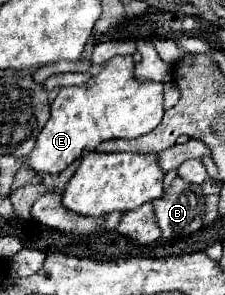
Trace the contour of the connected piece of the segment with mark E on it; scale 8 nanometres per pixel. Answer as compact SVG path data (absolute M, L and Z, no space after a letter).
M115 55L107 61L105 69L93 77L85 87L63 87L51 105L51 115L47 125L41 129L35 149L27 157L27 167L35 173L59 173L69 163L81 157L83 151L95 149L99 143L109 139L137 139L153 131L163 117L163 85L153 81L137 81L133 77L133 57Z

